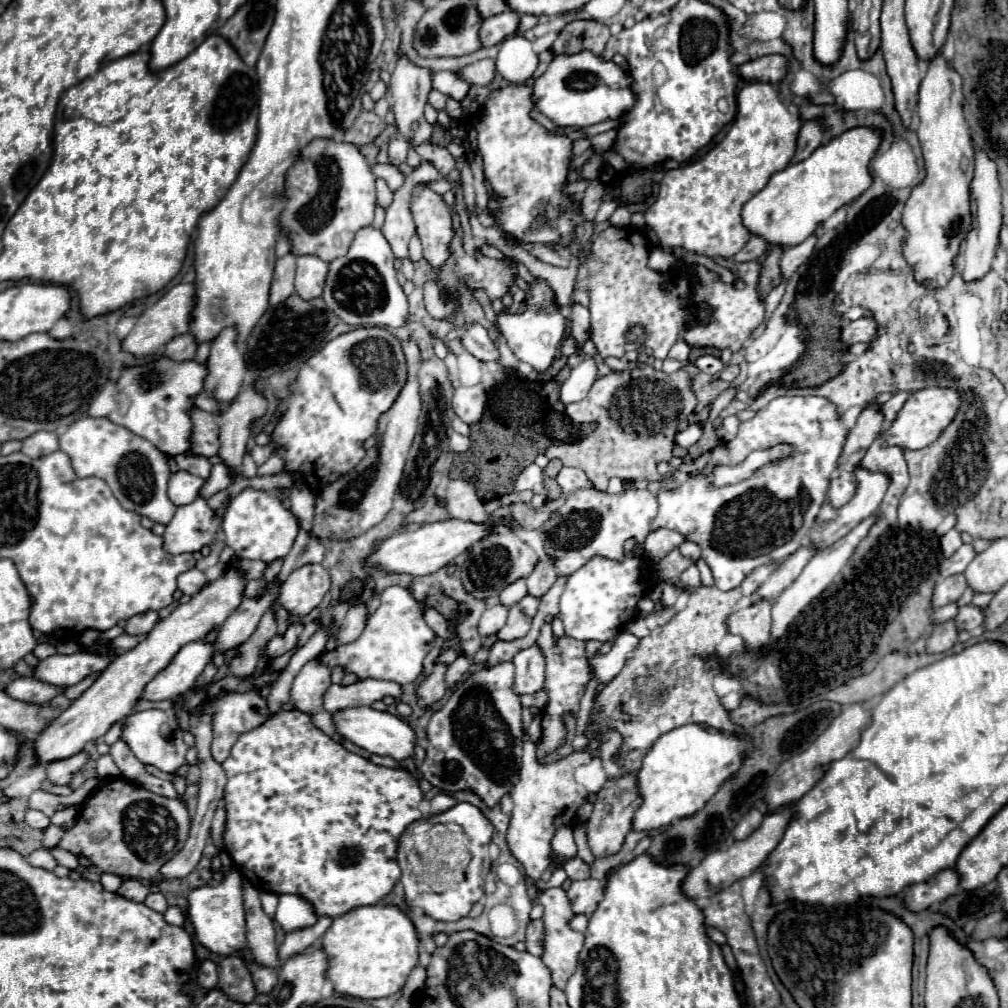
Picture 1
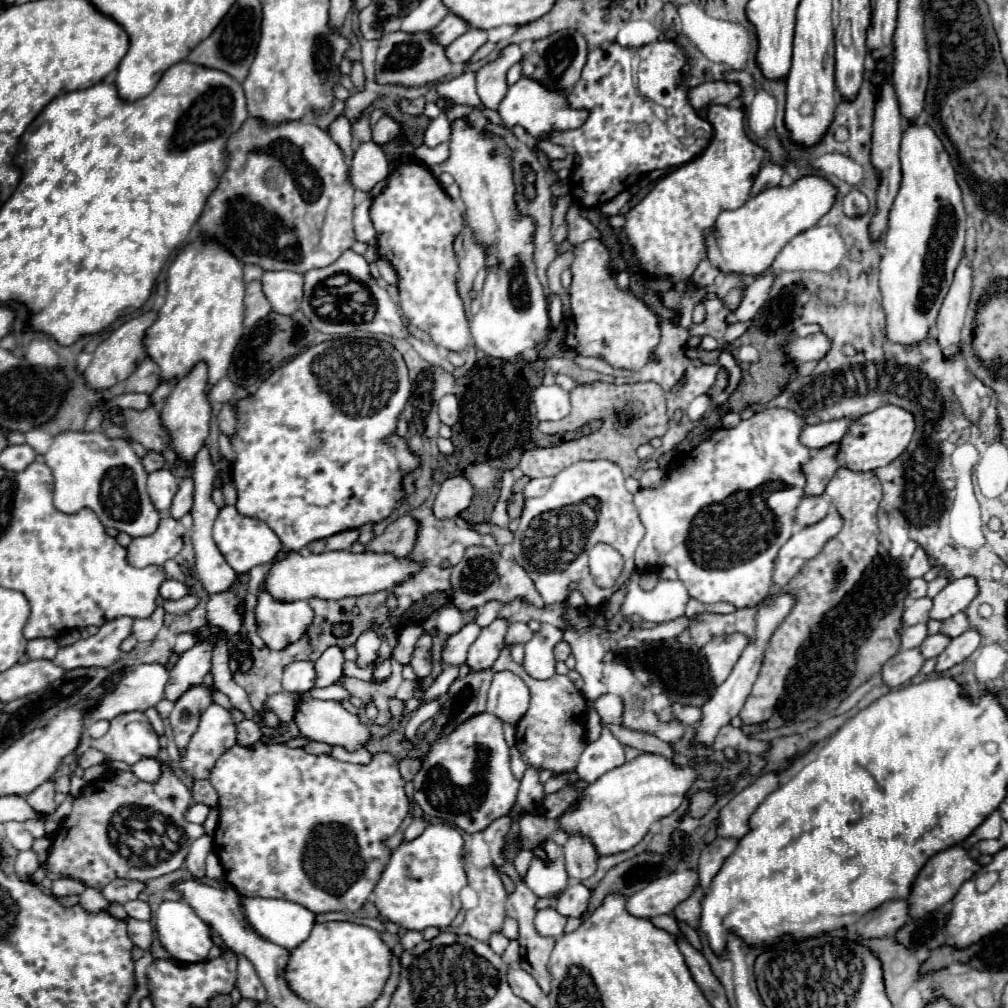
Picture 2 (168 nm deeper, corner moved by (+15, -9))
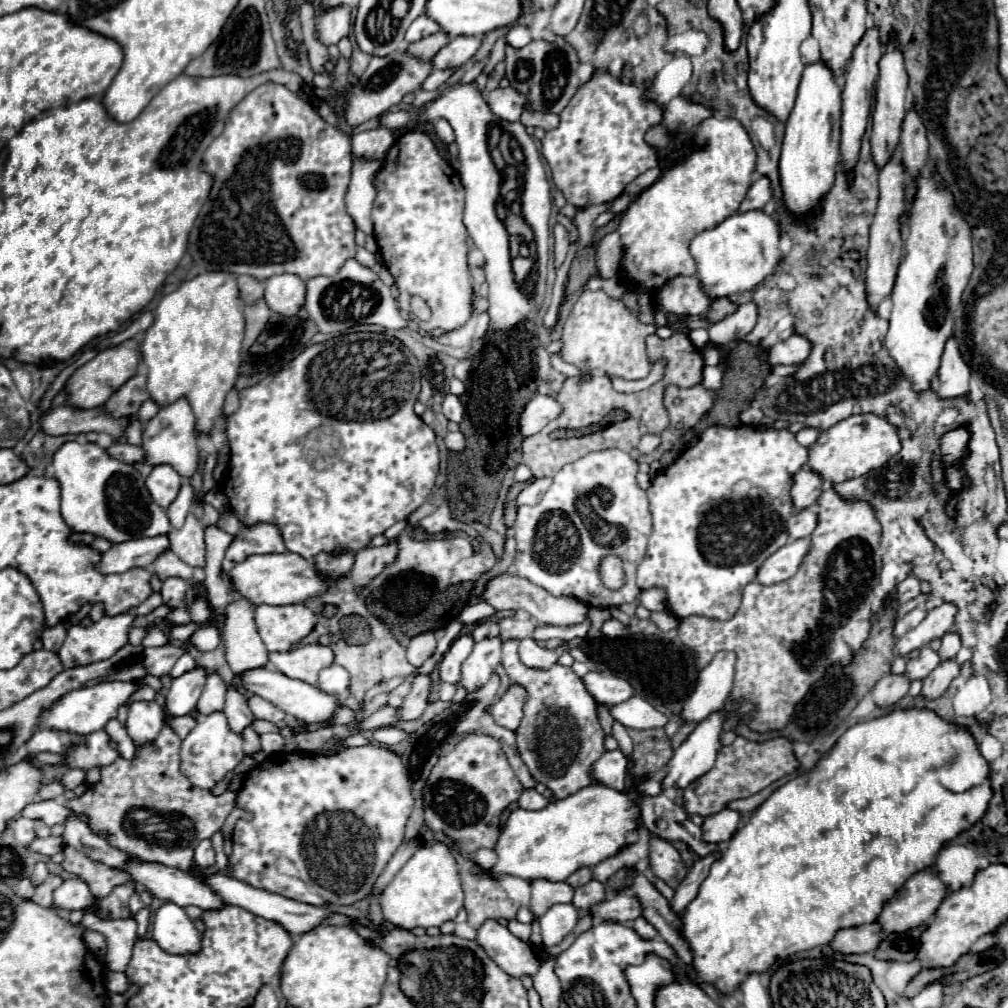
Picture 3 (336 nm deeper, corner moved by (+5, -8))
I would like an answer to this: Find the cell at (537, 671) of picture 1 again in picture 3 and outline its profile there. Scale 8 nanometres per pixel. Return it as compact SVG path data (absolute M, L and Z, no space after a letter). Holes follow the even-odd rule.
M510 685L498 703L492 705L492 717L500 727L514 731L522 721L522 703L526 701L526 691L518 685Z

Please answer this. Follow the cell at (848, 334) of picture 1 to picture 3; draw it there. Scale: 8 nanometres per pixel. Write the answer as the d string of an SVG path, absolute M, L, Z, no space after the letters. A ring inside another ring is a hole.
M792 335L786 341L776 343L766 351L768 365L798 365L810 353L810 341L800 335Z

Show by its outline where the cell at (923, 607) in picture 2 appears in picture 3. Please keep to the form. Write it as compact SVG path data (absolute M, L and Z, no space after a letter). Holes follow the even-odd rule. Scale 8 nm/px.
M912 609L910 613L906 613L900 621L896 621L896 625L894 625L894 637L902 637L906 631L914 629L926 615L928 613L922 611L922 609Z

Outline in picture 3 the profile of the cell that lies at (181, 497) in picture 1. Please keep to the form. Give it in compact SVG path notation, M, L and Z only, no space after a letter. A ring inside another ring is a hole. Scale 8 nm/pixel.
M156 465L152 473L146 477L146 487L160 507L168 507L180 489L180 475L170 465Z

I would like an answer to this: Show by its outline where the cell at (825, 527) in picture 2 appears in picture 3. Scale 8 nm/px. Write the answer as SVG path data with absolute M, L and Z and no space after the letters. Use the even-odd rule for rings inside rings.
M810 539L788 541L782 549L778 549L760 565L756 581L760 585L774 585L780 583L782 579L790 579L798 571L802 555L806 555L806 551L810 551Z

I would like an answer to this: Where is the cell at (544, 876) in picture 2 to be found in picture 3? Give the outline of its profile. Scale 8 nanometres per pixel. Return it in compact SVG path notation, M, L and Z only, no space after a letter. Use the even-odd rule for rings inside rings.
M534 881L532 883L532 897L530 897L530 911L532 917L542 917L552 905L556 903L572 903L572 887L568 883L546 883Z

